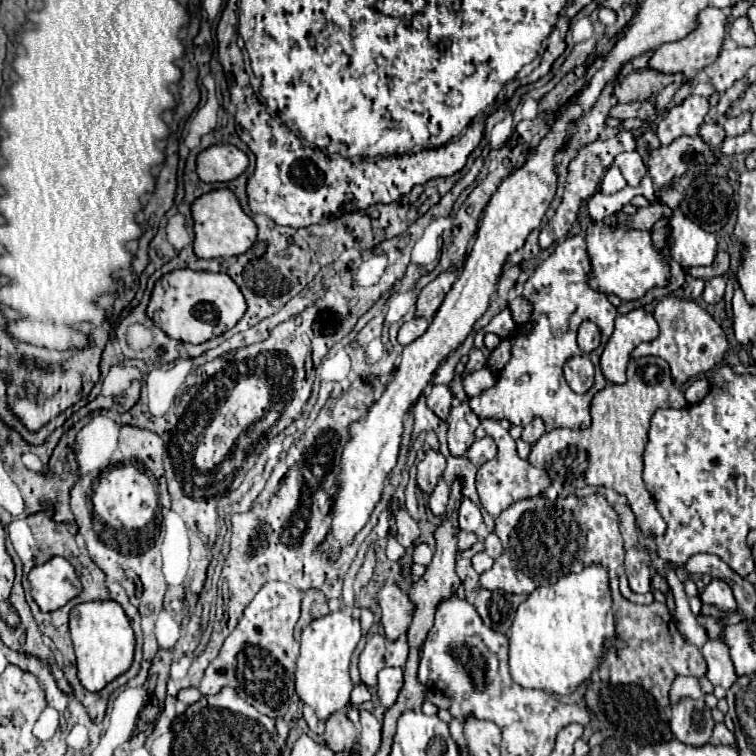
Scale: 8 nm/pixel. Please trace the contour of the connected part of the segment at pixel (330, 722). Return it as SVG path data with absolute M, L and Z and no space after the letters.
M337 711L327 719L323 741L329 743L329 747L333 747L335 751L357 747L357 733L353 729L353 723L347 719L345 711Z

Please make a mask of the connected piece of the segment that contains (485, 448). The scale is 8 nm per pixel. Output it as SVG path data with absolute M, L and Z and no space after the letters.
M483 437L483 439L477 439L469 449L467 449L467 457L473 465L481 467L483 463L487 463L489 459L493 459L493 455L497 455L497 445L493 443L493 439L489 437Z

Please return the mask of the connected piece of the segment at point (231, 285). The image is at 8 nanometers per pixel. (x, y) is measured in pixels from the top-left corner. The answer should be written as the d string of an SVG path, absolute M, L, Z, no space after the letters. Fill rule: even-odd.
M179 269L163 275L151 293L147 315L171 339L183 343L205 343L233 329L247 311L247 301L235 281L225 273Z

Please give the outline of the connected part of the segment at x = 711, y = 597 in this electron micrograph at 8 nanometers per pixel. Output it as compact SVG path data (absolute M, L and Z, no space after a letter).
M713 579L705 591L701 593L701 601L719 607L725 613L733 613L737 609L737 601L733 599L733 591L729 589L729 585L725 581Z

